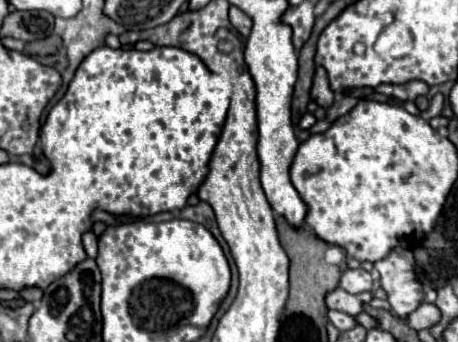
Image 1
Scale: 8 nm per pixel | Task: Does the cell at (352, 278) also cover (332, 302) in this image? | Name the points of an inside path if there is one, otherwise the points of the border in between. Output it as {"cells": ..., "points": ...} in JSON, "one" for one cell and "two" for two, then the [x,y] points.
{"cells":"two","points":[[339,287],[347,291],[347,293],[352,293],[353,295],[372,292]]}

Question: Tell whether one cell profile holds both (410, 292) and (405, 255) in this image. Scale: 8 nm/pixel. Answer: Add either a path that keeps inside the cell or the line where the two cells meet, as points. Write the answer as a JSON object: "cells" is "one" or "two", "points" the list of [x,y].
{"cells":"one","points":[[399,288]]}

